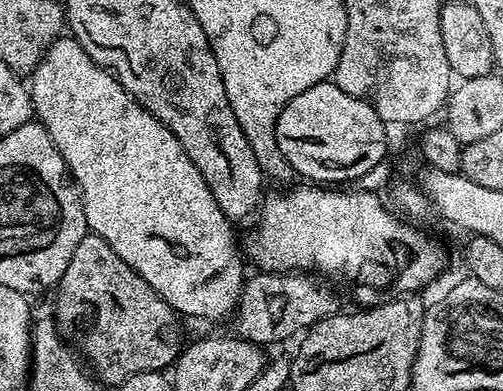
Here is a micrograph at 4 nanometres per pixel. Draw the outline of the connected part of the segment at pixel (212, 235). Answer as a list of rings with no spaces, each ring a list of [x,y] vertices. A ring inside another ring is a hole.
[[[70,35],[58,37],[47,48],[47,53],[40,59],[39,66],[30,74],[29,88],[34,116],[39,124],[45,127],[45,131],[49,131],[49,139],[53,139],[57,151],[61,151],[67,164],[67,170],[71,172],[71,176],[75,178],[75,184],[79,187],[88,230],[94,236],[105,239],[109,243],[109,247],[113,247],[113,251],[117,251],[117,255],[121,255],[121,259],[125,259],[125,263],[129,263],[129,267],[133,267],[133,271],[137,271],[137,275],[141,275],[141,279],[145,279],[145,283],[149,287],[153,287],[155,294],[169,308],[184,318],[204,317],[207,321],[219,321],[222,317],[230,318],[239,308],[239,297],[243,293],[245,284],[243,261],[245,265],[245,257],[241,252],[240,242],[239,245],[235,242],[235,233],[231,230],[234,229],[232,222],[227,220],[221,207],[217,207],[217,199],[213,199],[213,191],[209,191],[205,179],[201,179],[201,171],[197,171],[197,167],[193,167],[193,159],[189,159],[189,155],[185,155],[185,147],[181,147],[177,135],[173,135],[173,131],[169,131],[169,127],[165,127],[165,123],[161,123],[146,107],[137,103],[137,99],[133,99],[133,95],[129,95],[129,91],[125,91],[125,87],[121,87],[118,79],[107,69],[102,69],[87,54],[85,47],[81,47],[81,43]]]

